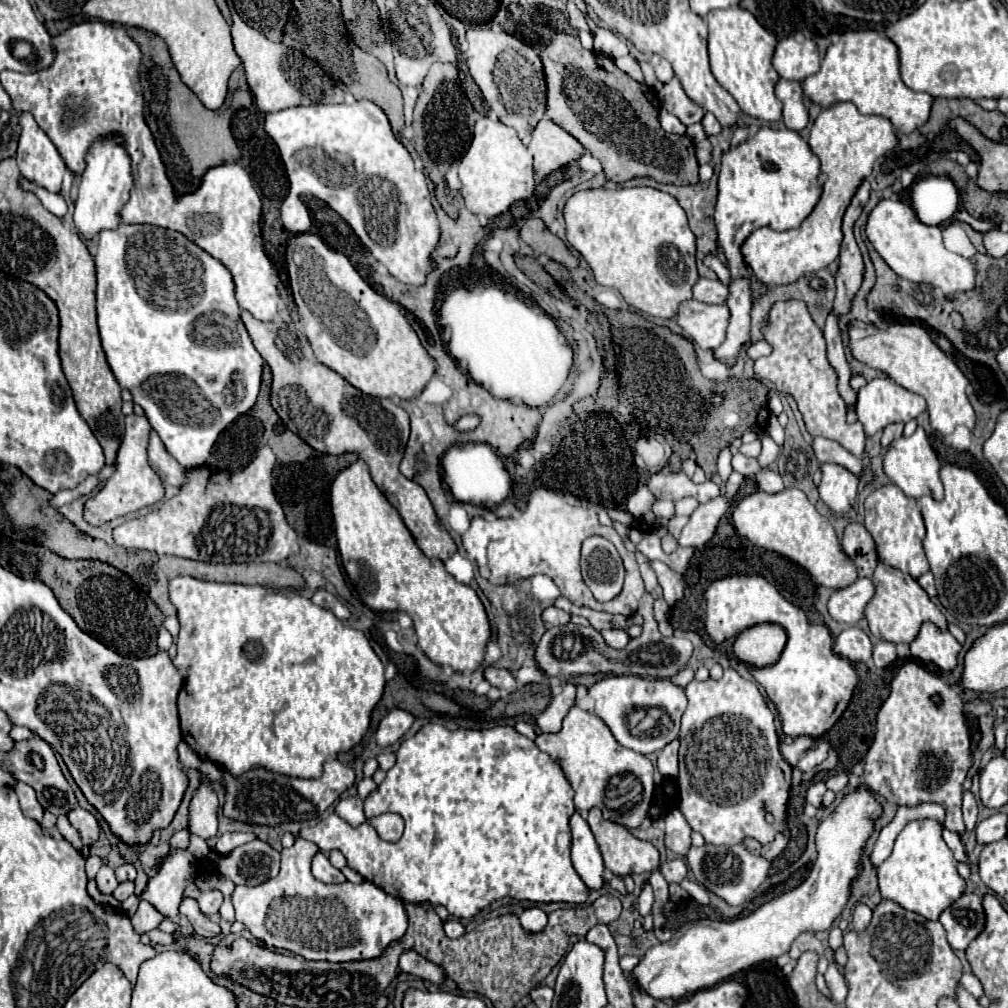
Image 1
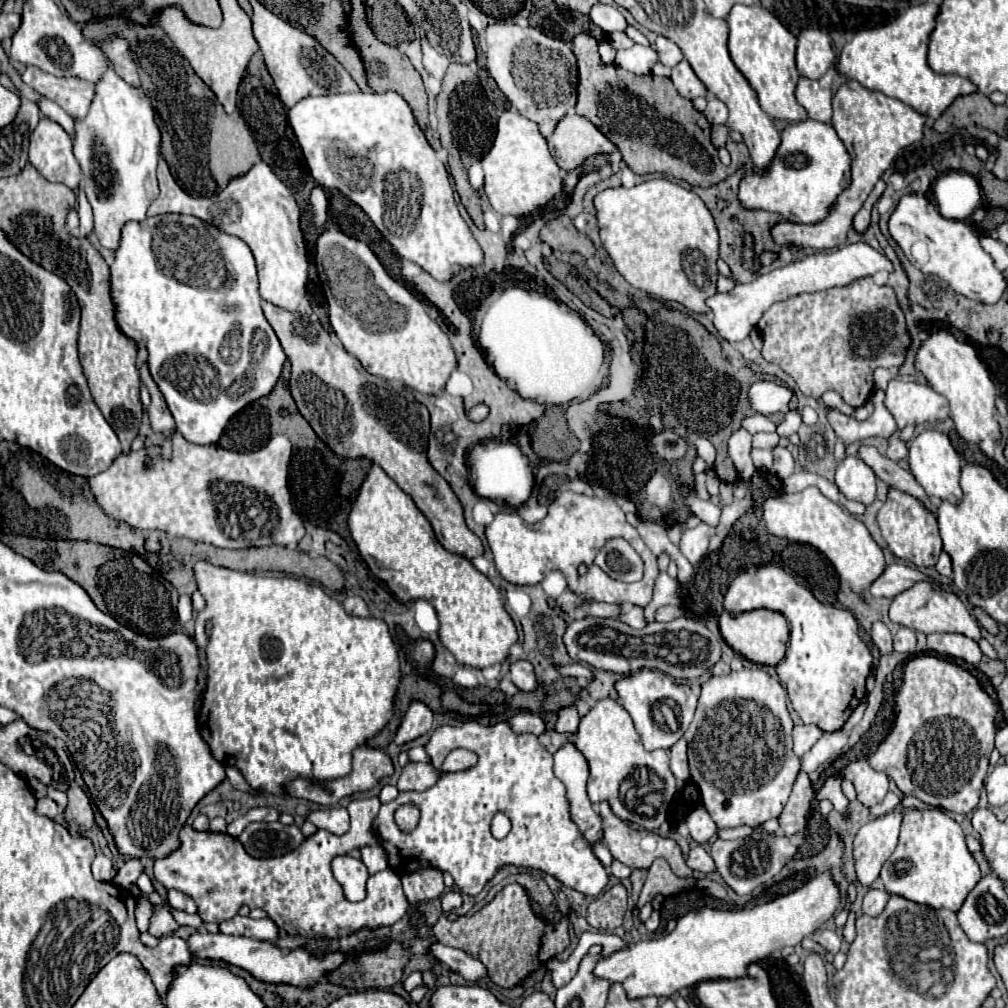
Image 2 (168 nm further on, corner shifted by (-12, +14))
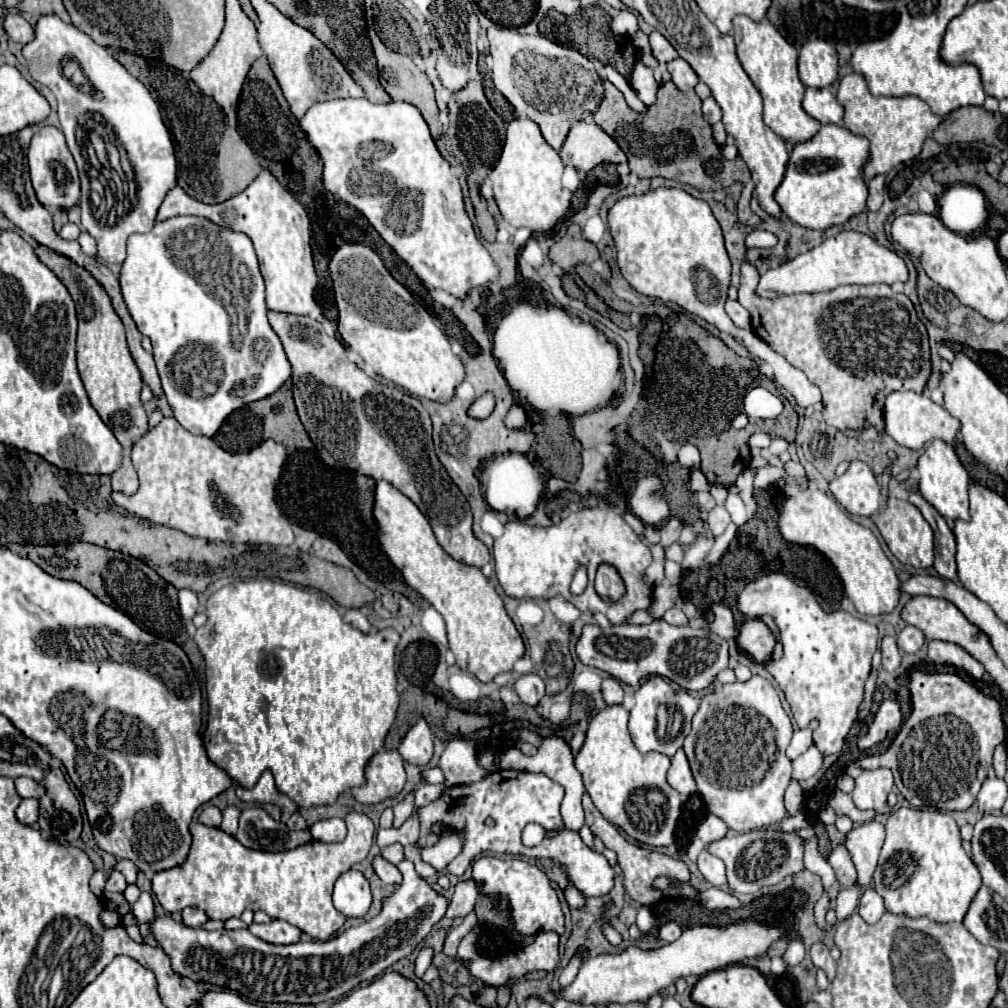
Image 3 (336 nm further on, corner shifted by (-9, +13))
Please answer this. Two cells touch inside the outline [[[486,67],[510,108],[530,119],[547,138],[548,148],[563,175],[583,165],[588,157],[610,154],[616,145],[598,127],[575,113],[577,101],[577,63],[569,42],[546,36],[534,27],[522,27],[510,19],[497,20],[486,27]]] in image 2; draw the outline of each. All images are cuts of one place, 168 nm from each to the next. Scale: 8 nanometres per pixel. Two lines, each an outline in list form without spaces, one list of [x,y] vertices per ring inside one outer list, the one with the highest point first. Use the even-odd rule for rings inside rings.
[[[510,19],[497,20],[493,25],[488,25],[483,38],[486,38],[486,47],[483,46],[483,49],[487,71],[493,77],[493,82],[497,84],[499,91],[508,99],[510,108],[536,123],[540,134],[544,138],[549,138],[562,117],[575,110],[578,70],[571,45],[569,42],[546,36],[534,27],[517,25]]]
[[[575,111],[569,112],[556,124],[554,132],[547,138],[547,144],[563,175],[583,165],[588,157],[595,158],[617,150],[596,125]]]

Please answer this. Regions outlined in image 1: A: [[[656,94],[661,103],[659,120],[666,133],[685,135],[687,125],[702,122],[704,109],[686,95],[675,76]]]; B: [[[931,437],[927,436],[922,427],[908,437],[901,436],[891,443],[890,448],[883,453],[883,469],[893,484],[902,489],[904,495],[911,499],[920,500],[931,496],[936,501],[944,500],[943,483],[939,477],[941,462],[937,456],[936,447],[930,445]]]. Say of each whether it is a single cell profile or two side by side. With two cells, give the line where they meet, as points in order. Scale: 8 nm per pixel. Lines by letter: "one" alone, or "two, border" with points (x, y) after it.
A: two, border (661, 108), (663, 107), (671, 112), (685, 126)
B: one

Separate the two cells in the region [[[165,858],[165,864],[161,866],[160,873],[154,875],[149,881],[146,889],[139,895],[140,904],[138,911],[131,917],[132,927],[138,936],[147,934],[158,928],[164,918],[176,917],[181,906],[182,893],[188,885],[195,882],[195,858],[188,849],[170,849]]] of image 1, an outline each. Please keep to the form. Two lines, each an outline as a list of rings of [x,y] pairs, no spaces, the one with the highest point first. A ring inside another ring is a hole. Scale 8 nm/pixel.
[[[187,848],[169,851],[160,873],[148,881],[146,889],[139,895],[140,900],[150,903],[164,918],[179,914],[184,898],[182,893],[196,878],[194,855]]]
[[[140,900],[137,910],[134,916],[131,917],[131,923],[134,932],[136,932],[138,936],[153,931],[164,921],[163,915],[159,914],[154,906],[150,906],[150,903],[144,900]]]

